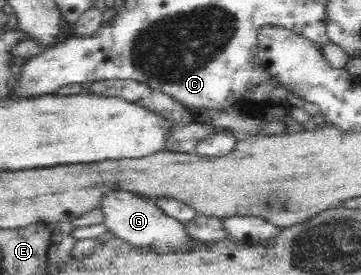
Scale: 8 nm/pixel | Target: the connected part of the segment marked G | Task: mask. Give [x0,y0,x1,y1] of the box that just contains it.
[100,188,191,253]

